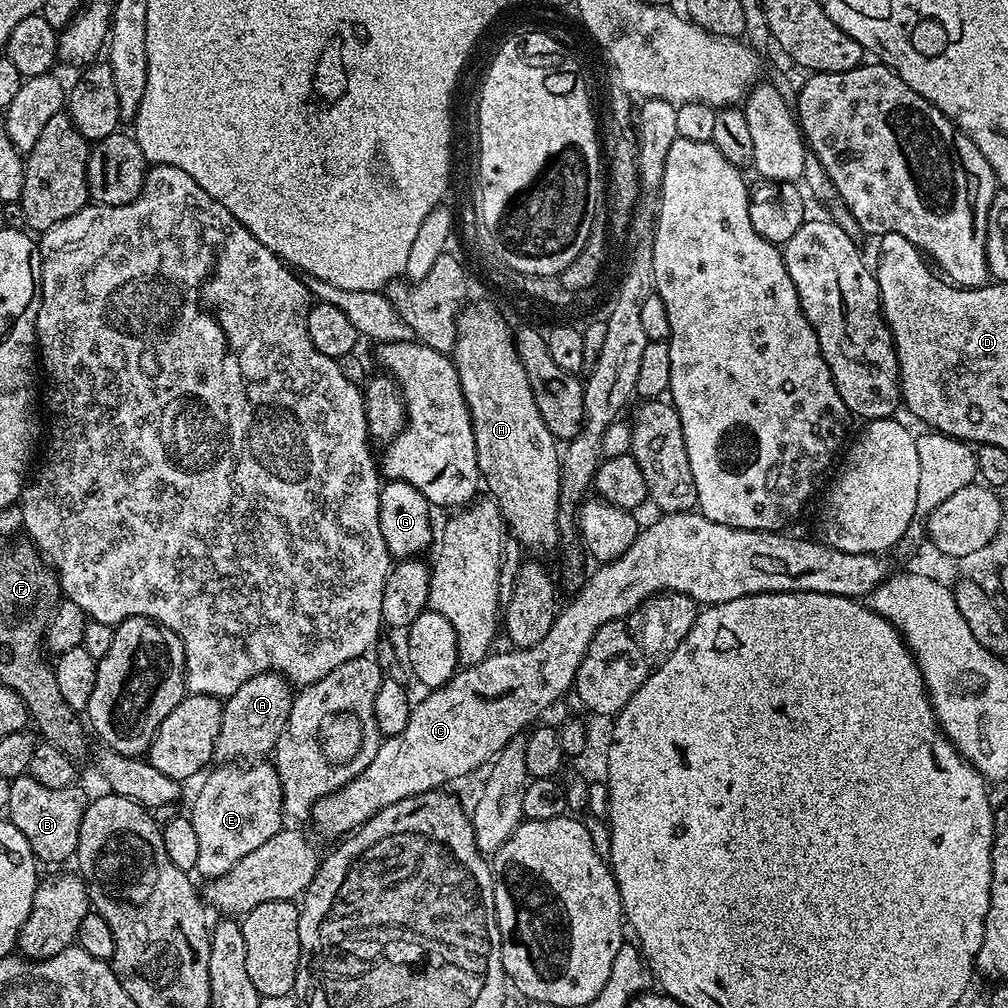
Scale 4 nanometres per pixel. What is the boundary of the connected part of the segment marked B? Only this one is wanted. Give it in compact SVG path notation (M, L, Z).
M30 775L16 777L10 783L10 802L6 809L6 818L30 842L30 850L36 855L37 861L48 864L60 864L63 860L71 861L76 855L78 846L78 830L82 826L82 814L86 803L86 795L80 786L50 790L50 786L42 786L42 782L34 782Z

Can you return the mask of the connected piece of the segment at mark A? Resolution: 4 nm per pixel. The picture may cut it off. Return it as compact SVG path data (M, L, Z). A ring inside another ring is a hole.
M259 672L254 678L242 682L233 696L223 701L222 726L218 726L218 742L214 742L215 759L220 762L256 762L267 754L275 753L276 743L288 721L294 699L293 685L278 672Z

